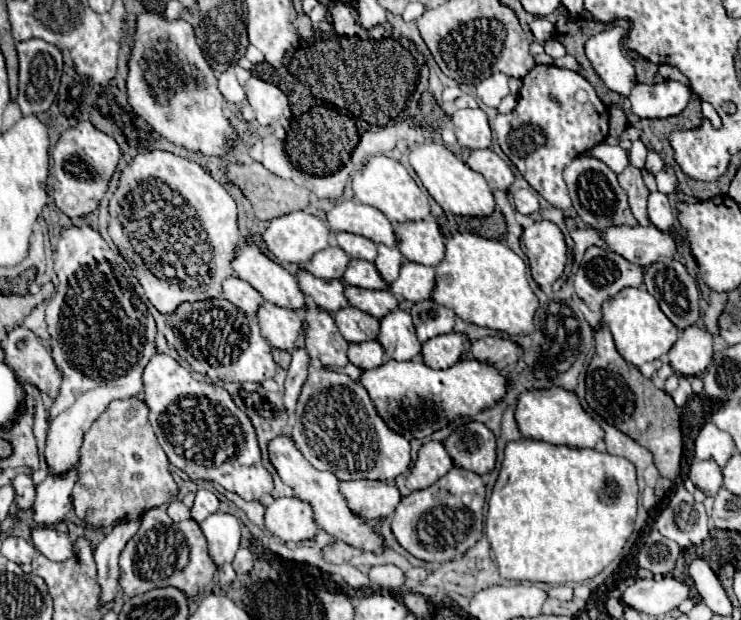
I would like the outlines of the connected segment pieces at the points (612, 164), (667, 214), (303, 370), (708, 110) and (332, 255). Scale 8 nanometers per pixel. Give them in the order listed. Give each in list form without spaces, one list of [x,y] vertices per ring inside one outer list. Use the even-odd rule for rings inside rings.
[[[601,142],[597,144],[593,150],[591,150],[591,156],[605,162],[615,174],[621,174],[627,164],[629,164],[629,158],[627,158],[627,152],[621,148],[621,146],[611,146],[607,142]]]
[[[661,192],[649,194],[647,210],[649,210],[649,220],[651,220],[653,226],[657,226],[663,232],[671,230],[671,226],[673,226],[673,212],[671,212],[671,206],[669,206],[669,200],[667,200],[665,194],[661,194]]]
[[[301,346],[293,352],[293,362],[289,366],[289,374],[285,380],[285,408],[287,408],[287,412],[295,410],[299,392],[301,392],[303,384],[307,382],[307,376],[309,376],[309,356],[307,356],[305,346]]]
[[[701,102],[702,113],[706,119],[708,119],[715,128],[720,128],[722,126],[721,118],[716,112],[716,110],[708,102]]]
[[[329,246],[321,252],[317,252],[309,262],[307,262],[307,272],[311,272],[315,278],[321,280],[333,280],[333,278],[343,278],[343,272],[349,264],[349,256],[339,248],[339,246]]]

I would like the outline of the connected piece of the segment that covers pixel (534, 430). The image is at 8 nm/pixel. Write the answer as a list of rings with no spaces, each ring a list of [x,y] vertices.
[[[553,386],[545,390],[529,390],[519,396],[515,410],[517,426],[525,438],[543,440],[549,444],[563,444],[575,448],[595,448],[597,442],[603,440],[603,428],[595,422],[595,418],[579,404],[579,396],[575,392]]]

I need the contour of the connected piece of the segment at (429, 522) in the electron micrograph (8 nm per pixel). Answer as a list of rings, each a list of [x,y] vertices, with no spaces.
[[[455,466],[433,486],[401,498],[391,528],[399,544],[415,558],[425,562],[445,562],[451,560],[457,550],[467,550],[479,540],[483,528],[483,504],[485,484],[481,476]]]

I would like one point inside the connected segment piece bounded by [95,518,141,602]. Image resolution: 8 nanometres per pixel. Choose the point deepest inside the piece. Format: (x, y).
(107, 553)

